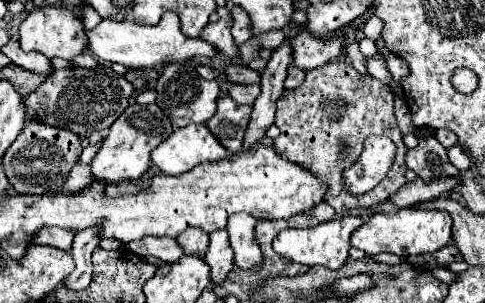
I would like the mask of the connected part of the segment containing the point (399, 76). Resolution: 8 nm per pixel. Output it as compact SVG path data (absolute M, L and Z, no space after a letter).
M379 50L379 54L385 56L387 66L389 66L389 72L391 72L391 76L393 76L395 82L403 82L409 76L409 66L407 66L407 62L403 58L391 54L389 50Z

